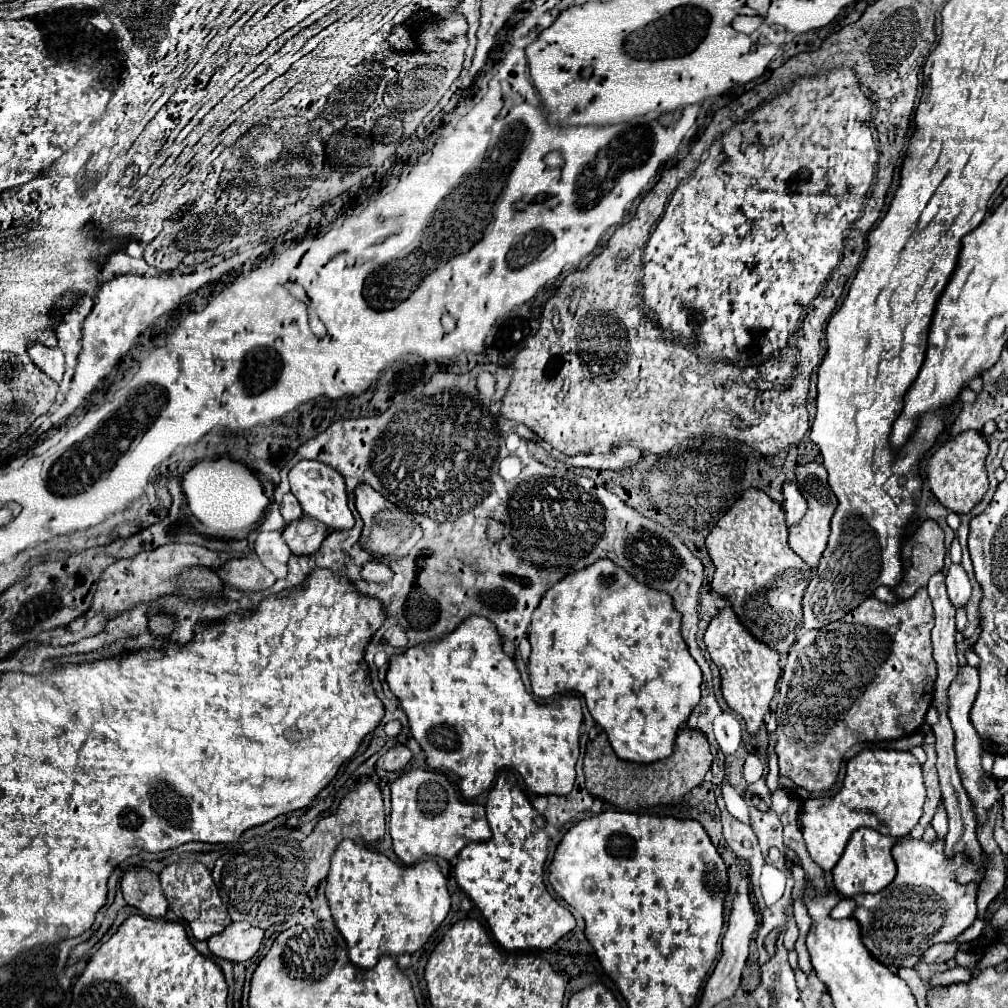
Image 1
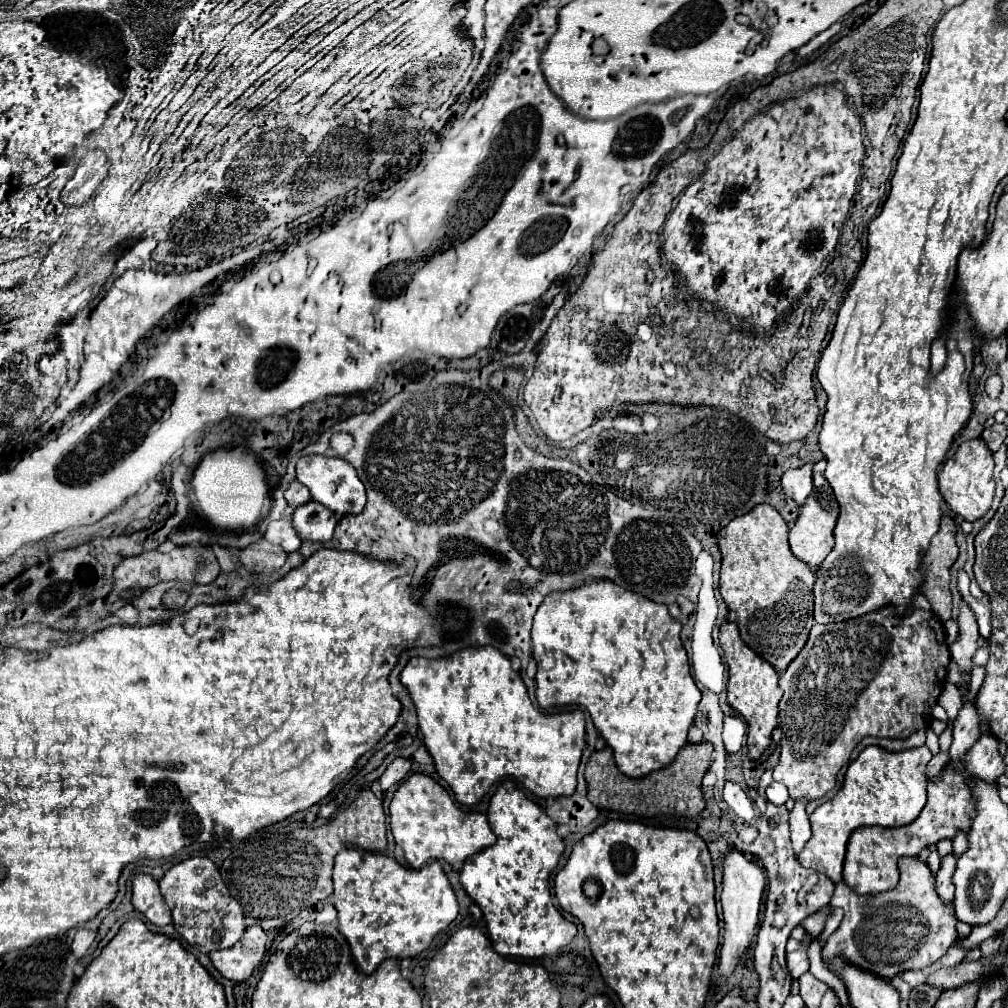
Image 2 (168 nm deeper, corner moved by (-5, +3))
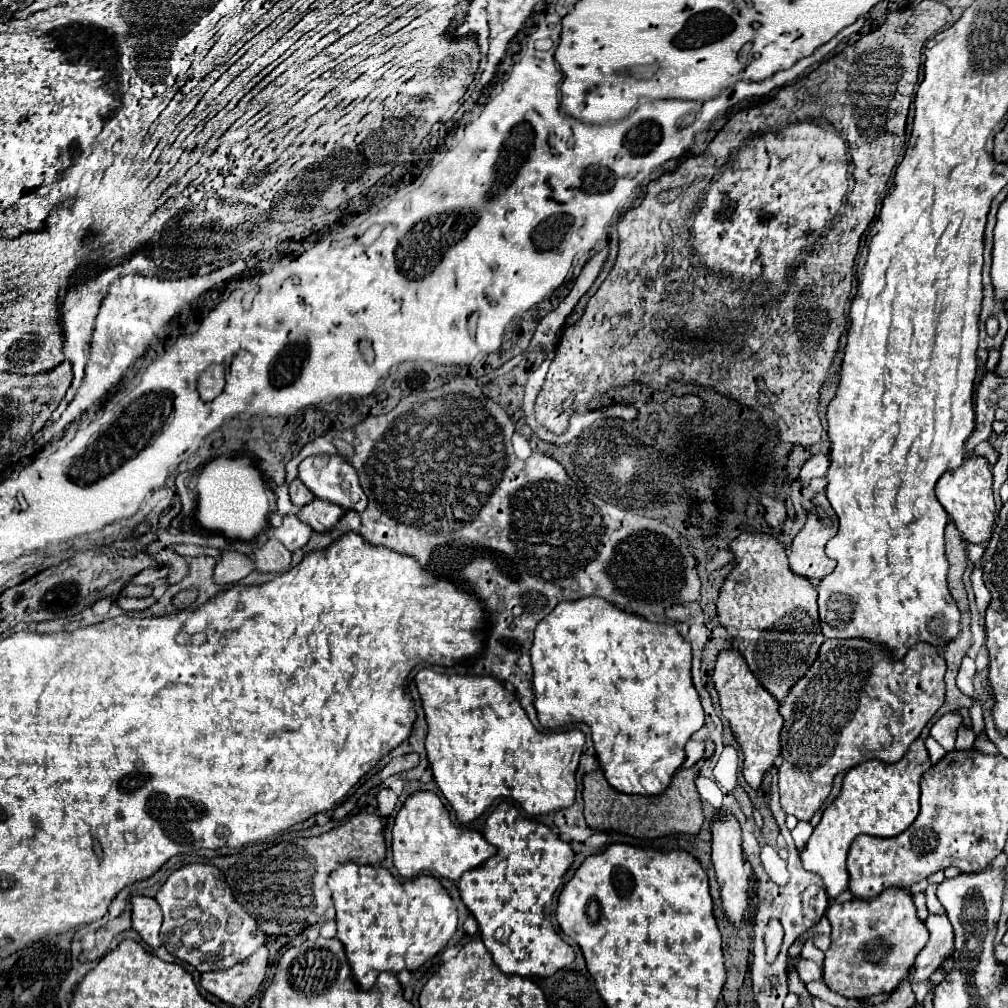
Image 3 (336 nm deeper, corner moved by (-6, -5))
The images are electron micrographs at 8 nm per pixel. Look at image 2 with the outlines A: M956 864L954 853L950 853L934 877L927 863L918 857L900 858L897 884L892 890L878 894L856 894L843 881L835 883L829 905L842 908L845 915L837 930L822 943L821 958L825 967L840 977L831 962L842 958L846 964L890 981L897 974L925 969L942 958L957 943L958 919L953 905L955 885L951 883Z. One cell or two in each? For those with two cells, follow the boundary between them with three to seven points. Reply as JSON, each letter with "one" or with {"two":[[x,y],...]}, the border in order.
{"A":{"two":[[935,877],[934,892],[948,906],[952,905]]}}

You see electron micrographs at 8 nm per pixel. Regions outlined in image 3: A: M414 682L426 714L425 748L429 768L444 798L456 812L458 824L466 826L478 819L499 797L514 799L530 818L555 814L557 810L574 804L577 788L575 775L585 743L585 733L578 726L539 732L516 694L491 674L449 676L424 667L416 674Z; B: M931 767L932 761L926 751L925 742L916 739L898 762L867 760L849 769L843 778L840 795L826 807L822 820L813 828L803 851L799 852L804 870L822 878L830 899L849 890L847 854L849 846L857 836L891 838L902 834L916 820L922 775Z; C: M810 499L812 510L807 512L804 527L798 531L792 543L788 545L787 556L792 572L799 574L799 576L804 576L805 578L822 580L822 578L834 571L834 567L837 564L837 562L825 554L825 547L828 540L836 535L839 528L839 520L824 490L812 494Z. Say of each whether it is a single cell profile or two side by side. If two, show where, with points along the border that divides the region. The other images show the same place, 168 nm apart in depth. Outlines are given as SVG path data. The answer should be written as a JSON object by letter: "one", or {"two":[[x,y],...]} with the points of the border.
{"A":"one","B":"one","C":"one"}

